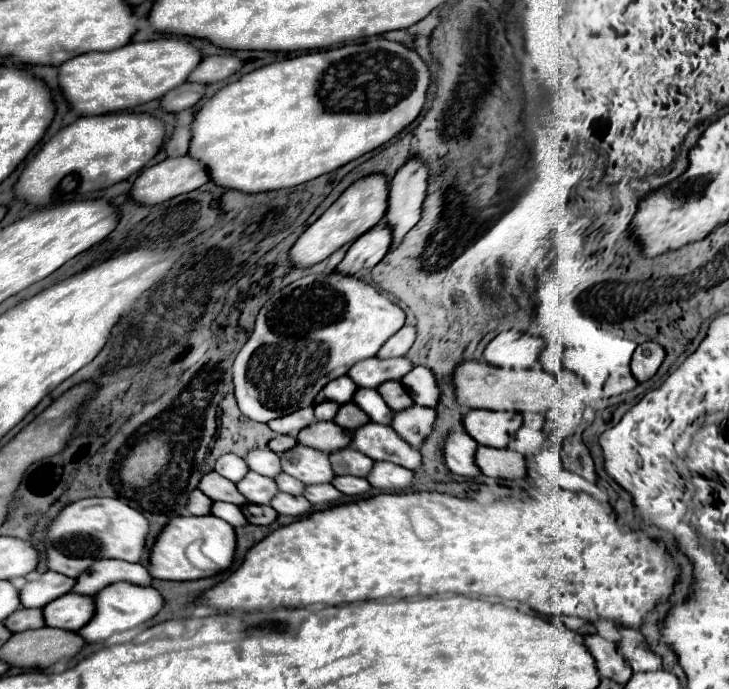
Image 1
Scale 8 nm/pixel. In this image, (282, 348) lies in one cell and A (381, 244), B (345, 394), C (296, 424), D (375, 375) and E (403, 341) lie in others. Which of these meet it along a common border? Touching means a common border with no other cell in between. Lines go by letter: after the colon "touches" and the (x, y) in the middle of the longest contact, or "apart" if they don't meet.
A: touches (347, 274)
B: touches (323, 386)
C: touches (289, 412)
D: touches (358, 362)
E: touches (388, 338)

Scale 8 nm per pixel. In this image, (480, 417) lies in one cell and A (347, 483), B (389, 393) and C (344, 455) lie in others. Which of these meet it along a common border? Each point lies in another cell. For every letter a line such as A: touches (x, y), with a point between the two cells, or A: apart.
A: apart
B: apart
C: apart

